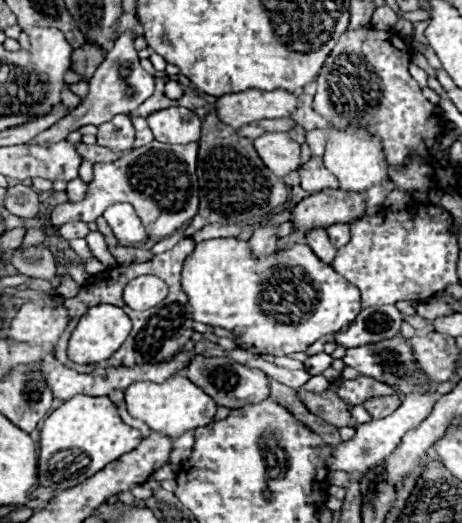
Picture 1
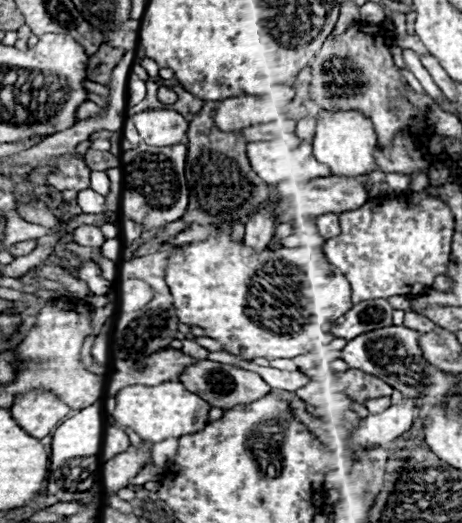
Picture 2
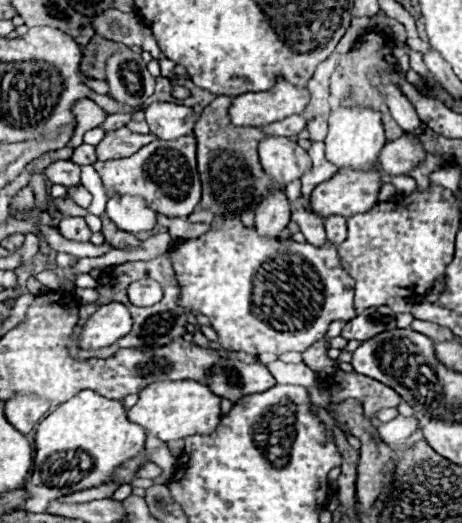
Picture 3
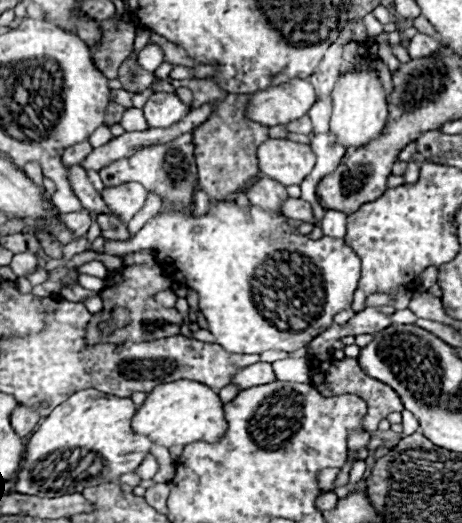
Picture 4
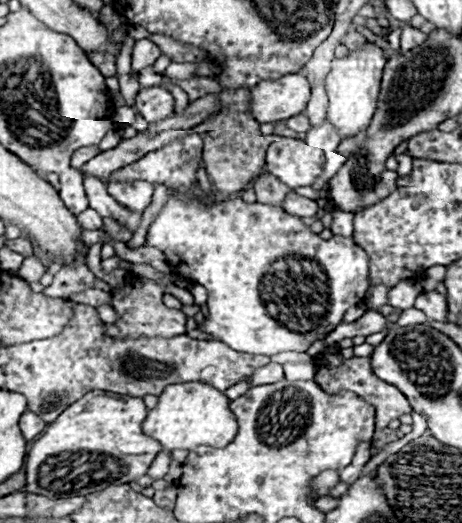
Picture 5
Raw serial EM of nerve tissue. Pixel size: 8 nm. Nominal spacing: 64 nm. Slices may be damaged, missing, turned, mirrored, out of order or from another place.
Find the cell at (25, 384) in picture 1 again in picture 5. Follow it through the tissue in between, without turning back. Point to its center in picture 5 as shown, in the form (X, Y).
(32, 426)

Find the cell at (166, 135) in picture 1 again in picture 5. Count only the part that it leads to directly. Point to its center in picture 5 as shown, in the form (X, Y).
(156, 104)

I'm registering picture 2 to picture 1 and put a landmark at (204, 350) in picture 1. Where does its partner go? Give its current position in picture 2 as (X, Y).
(193, 354)

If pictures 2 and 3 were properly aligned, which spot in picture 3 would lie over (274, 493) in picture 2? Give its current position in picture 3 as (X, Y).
(280, 489)

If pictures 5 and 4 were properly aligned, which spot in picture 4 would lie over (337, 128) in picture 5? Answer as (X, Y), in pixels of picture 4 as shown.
(345, 130)

